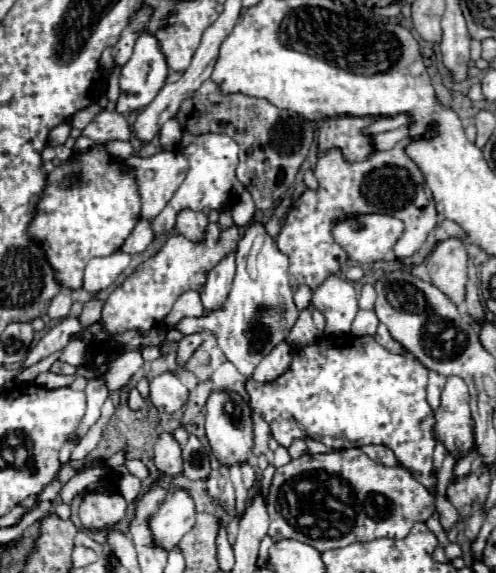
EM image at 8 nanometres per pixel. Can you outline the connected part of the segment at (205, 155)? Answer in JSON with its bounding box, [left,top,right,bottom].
[152,132,244,236]

